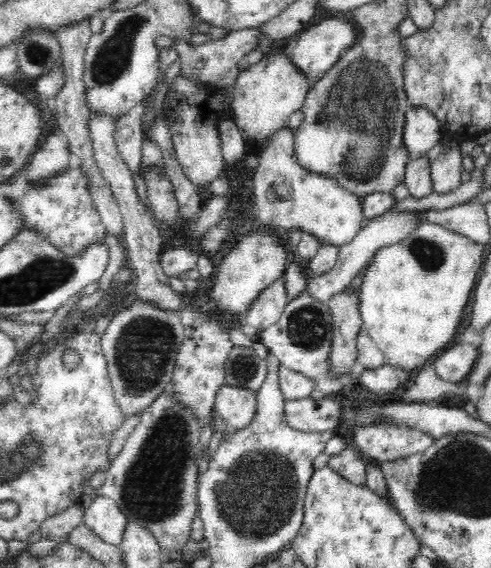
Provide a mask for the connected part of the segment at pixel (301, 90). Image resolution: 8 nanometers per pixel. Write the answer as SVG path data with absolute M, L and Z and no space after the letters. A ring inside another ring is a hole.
M285 49L273 51L249 69L240 72L231 93L235 124L241 133L256 141L262 142L276 131L287 128L289 117L302 110L307 93L311 89L306 75L284 51Z

